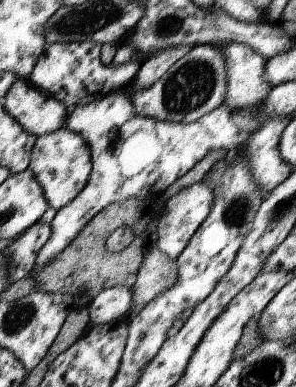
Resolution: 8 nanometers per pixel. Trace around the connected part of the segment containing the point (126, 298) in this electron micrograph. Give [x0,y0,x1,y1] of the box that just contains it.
[87,285,133,327]

